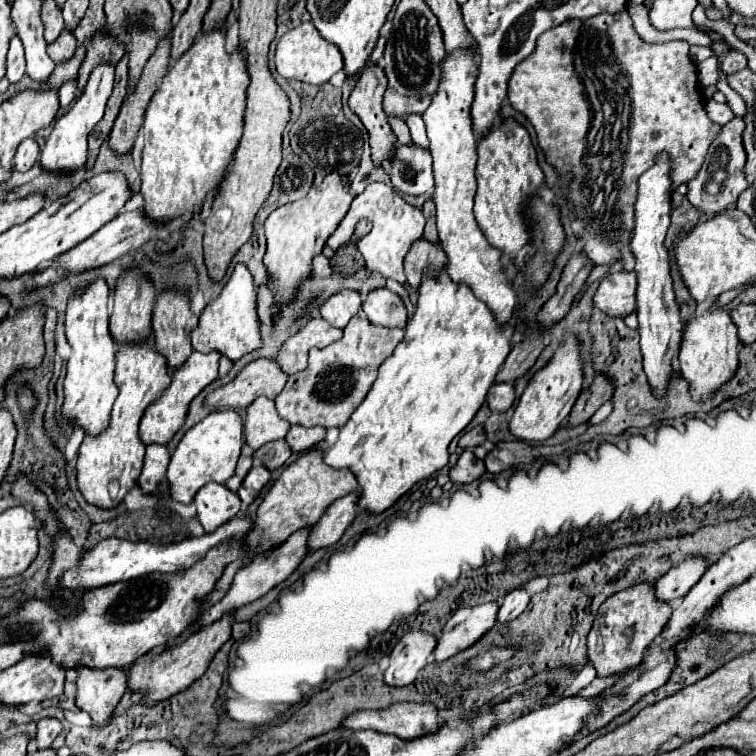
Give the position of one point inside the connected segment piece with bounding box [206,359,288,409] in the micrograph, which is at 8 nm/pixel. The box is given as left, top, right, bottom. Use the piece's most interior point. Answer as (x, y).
(262, 377)

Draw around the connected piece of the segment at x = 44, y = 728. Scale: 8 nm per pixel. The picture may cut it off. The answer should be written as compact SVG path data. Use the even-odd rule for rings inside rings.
M44 717L38 721L38 733L36 733L36 741L38 741L38 749L46 749L52 745L52 741L56 739L56 735L62 731L62 723L54 717Z

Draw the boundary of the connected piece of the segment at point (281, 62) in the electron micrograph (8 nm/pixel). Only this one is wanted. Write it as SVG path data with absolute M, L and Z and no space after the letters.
M308 21L290 29L284 37L280 37L280 41L276 43L274 63L276 63L276 71L284 79L298 79L310 85L322 85L342 69L342 55L338 53L338 47L322 39L318 29Z

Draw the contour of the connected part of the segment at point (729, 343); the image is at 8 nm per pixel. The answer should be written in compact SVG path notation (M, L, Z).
M708 305L698 307L690 323L684 327L682 351L678 355L680 373L690 385L694 401L708 401L724 383L728 383L738 369L738 337L730 325L730 313L724 309L708 311Z

